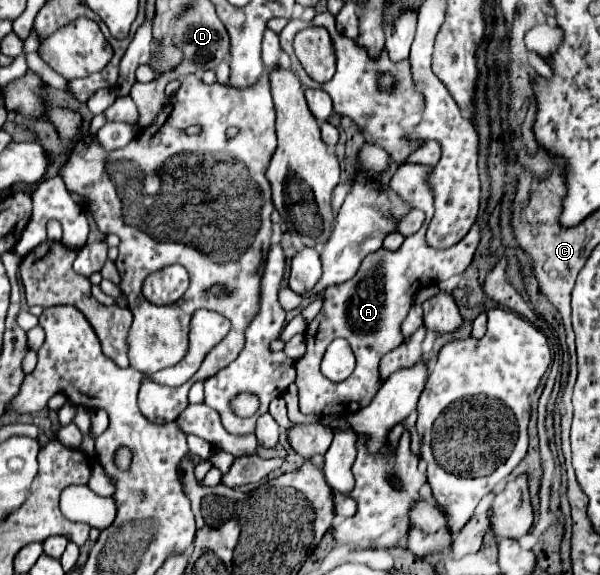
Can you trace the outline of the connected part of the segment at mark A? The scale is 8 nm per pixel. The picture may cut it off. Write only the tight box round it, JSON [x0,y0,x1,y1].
[295,165,481,417]

